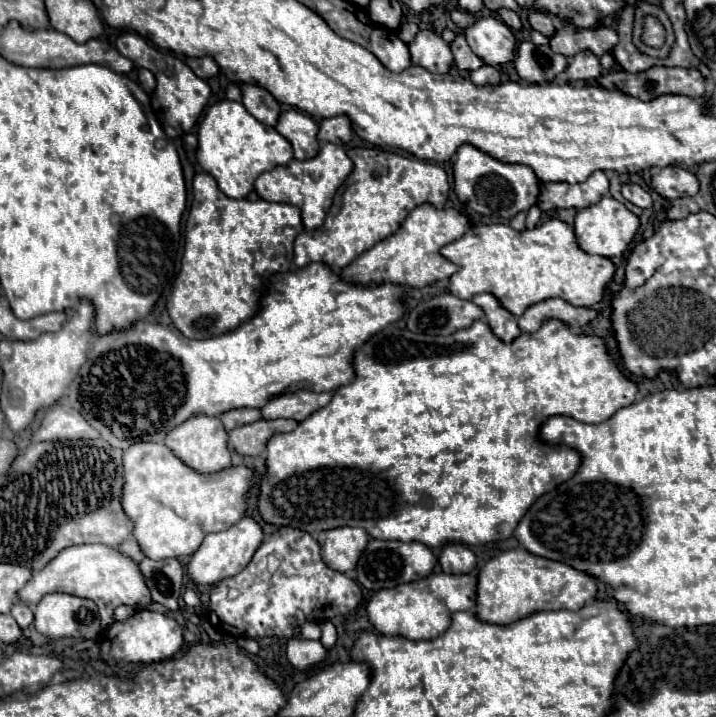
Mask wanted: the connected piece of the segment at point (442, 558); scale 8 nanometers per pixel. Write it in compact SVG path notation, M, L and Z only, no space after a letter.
M451 543L443 547L439 555L439 563L443 567L443 573L471 573L475 569L475 555L469 547L461 543Z

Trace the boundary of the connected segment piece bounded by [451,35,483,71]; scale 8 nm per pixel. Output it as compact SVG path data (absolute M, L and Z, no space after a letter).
M457 35L457 39L451 43L451 51L455 55L455 65L463 71L475 71L483 65L483 61L469 49L463 35Z

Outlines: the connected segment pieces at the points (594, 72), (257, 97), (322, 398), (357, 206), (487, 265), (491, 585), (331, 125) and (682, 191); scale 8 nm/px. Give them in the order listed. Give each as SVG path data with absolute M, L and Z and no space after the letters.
M583 51L569 61L565 75L567 75L569 83L577 83L577 81L593 83L593 81L597 81L597 77L601 77L601 71L603 69L599 65L599 59L595 55L591 55L589 51Z
M255 83L241 85L241 91L243 91L243 105L247 107L247 111L251 111L251 115L255 115L255 119L259 119L261 123L275 127L281 113L281 105L275 101L275 97Z
M293 391L283 393L271 399L265 407L261 407L263 419L293 419L303 421L311 411L325 407L331 401L333 393L313 393L313 391Z
M349 149L347 155L351 157L355 169L343 181L341 203L333 203L325 223L319 229L305 231L295 239L293 263L297 267L323 261L333 269L343 269L375 243L393 235L417 205L429 203L435 209L443 209L447 201L447 173L437 163L401 157L381 149Z
M549 219L521 233L501 223L471 225L461 239L447 243L439 253L459 267L449 279L449 293L467 301L477 293L491 293L515 317L551 297L559 297L575 307L591 307L601 301L607 281L615 275L611 259L579 251L573 227L559 219Z
M511 549L489 559L477 573L475 617L483 623L511 625L535 611L579 611L597 593L599 581L565 563L539 559L525 549Z
M345 115L339 117L331 117L331 119L323 119L319 123L319 135L317 139L321 143L335 143L335 145L345 145L353 139L353 129L351 129L351 121Z
M669 165L663 169L657 169L651 175L651 187L665 199L673 201L685 195L697 195L699 191L699 181L689 169Z

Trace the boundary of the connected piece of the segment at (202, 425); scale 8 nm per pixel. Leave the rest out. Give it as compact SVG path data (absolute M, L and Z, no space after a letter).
M195 415L187 419L185 423L169 431L165 445L173 451L175 457L179 457L187 467L197 473L217 473L231 467L231 453L227 451L227 433L217 417Z

